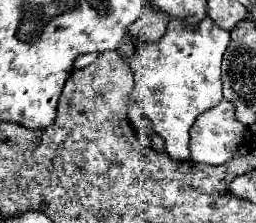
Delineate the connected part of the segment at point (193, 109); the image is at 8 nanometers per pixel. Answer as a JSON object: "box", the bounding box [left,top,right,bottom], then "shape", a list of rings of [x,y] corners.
{"box":[133,16,229,162],"shape":[[[209,16],[195,28],[189,28],[181,18],[173,18],[157,42],[139,44],[133,52],[133,100],[153,122],[153,130],[165,140],[167,154],[177,162],[189,160],[189,131],[195,118],[223,98],[219,68],[227,44],[229,32],[215,26]]]}

